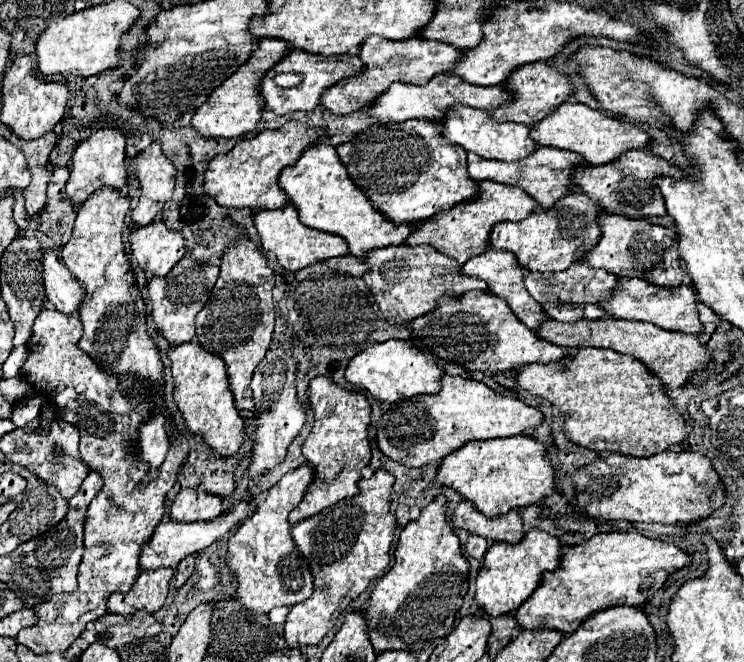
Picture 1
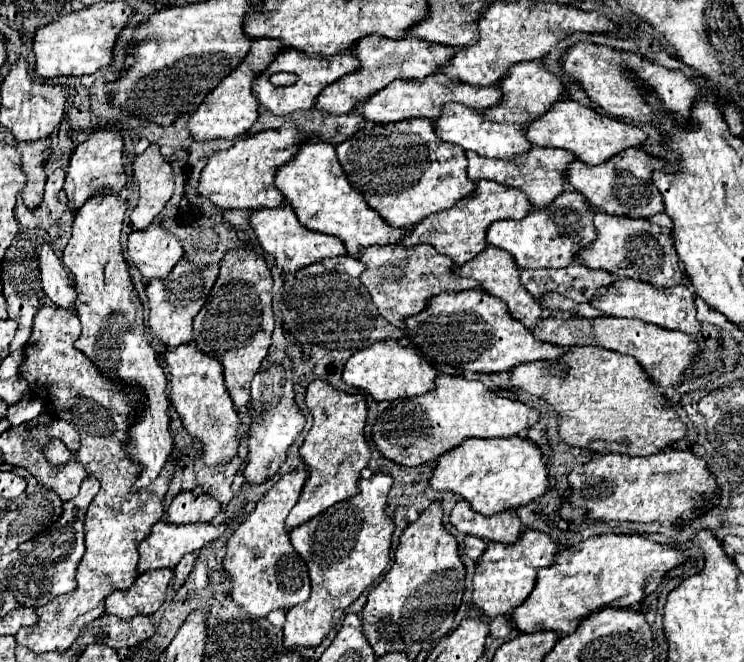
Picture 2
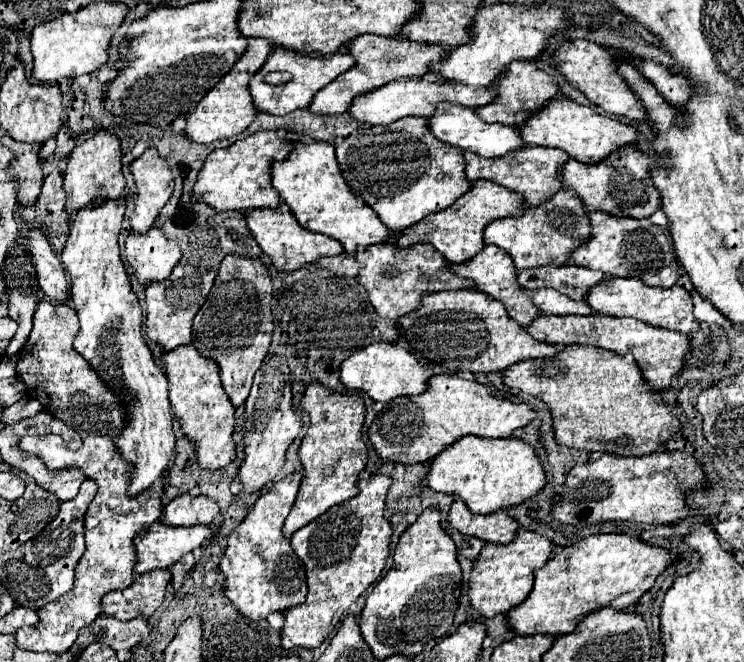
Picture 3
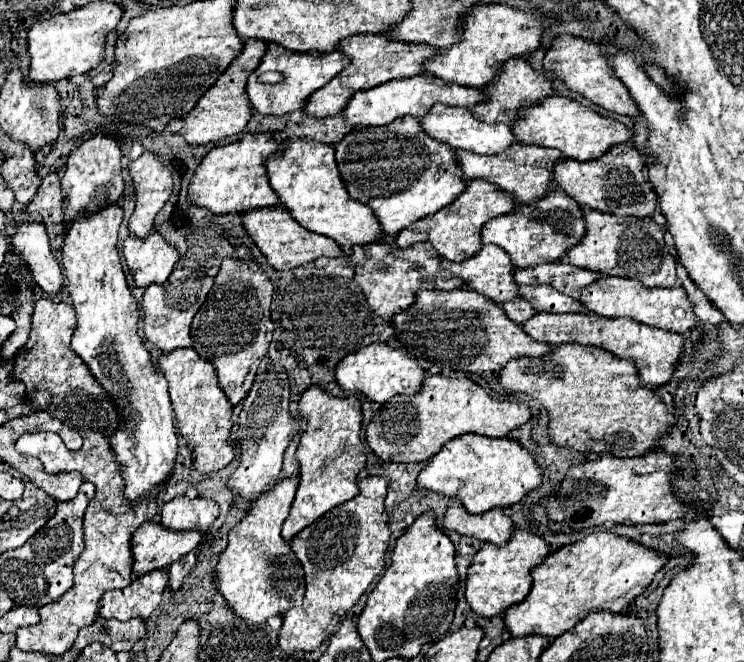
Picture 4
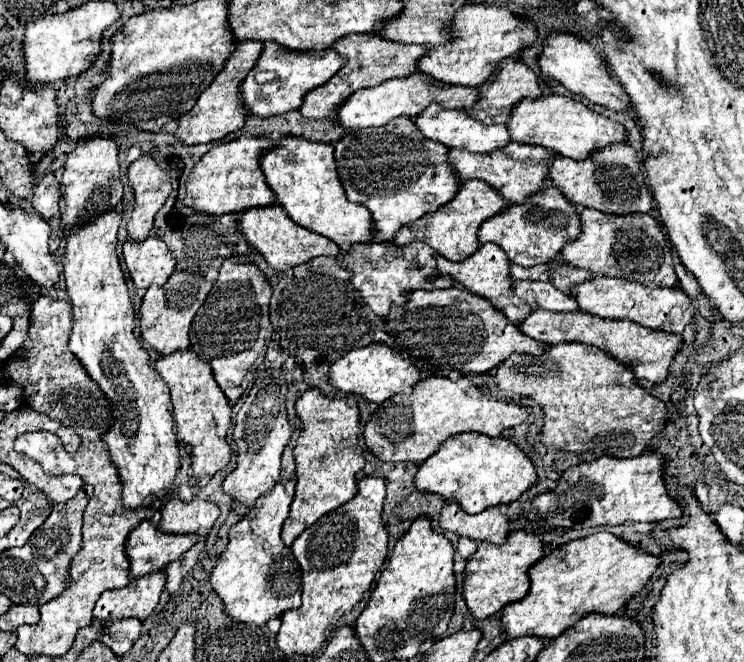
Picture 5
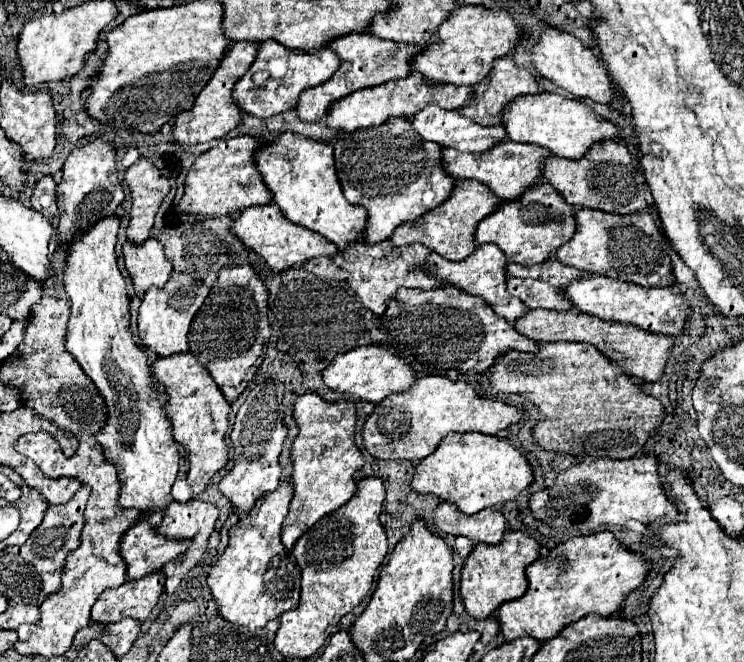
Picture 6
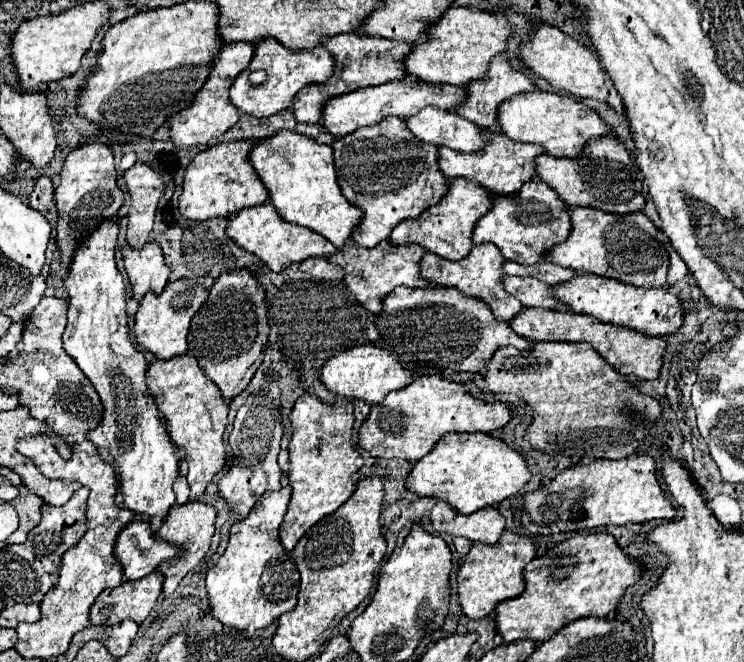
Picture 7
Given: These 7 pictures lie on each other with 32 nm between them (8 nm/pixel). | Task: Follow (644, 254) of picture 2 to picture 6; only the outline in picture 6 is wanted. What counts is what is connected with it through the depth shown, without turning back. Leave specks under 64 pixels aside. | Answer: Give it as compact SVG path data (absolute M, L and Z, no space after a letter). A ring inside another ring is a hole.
M582 208L576 212L578 230L574 238L558 248L556 260L570 264L578 270L586 270L598 276L620 278L624 282L634 282L644 288L670 286L672 284L672 262L668 254L668 240L656 226L648 212L636 212L628 216L604 214L600 210Z

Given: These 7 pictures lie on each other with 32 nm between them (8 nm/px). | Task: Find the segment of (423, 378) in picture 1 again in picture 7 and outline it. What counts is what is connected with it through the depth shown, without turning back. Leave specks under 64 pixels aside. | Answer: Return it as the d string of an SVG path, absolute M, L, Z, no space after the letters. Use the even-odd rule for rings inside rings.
M374 344L354 346L350 350L338 352L336 356L332 356L326 362L320 378L330 392L342 394L348 398L356 398L356 400L364 400L368 404L378 404L384 400L384 396L388 392L400 390L400 388L406 388L408 384L412 384L412 372L408 368L404 368L390 352L386 352Z

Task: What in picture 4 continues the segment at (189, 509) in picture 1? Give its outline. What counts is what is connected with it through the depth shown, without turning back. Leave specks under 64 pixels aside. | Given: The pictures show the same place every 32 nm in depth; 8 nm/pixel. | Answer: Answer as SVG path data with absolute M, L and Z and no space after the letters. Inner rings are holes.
M176 496L160 510L162 526L170 530L208 530L218 518L218 504L206 498Z

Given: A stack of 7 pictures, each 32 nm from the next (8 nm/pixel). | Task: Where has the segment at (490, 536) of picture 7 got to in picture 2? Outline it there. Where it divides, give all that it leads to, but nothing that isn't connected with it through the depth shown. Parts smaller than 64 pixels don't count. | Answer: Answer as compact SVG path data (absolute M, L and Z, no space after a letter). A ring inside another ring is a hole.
M458 500L450 514L450 524L464 534L472 534L490 542L516 542L522 532L520 518L516 512L500 512L494 516L482 516L470 508L466 500Z

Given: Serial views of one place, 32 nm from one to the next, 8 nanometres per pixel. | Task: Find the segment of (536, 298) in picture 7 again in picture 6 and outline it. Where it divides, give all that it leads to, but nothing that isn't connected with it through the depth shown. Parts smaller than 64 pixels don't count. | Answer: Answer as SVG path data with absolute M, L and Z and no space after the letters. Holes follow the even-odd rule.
M508 278L508 292L512 296L518 296L528 308L546 308L546 310L572 310L572 302L560 294L554 286L550 286L544 280L534 278Z

